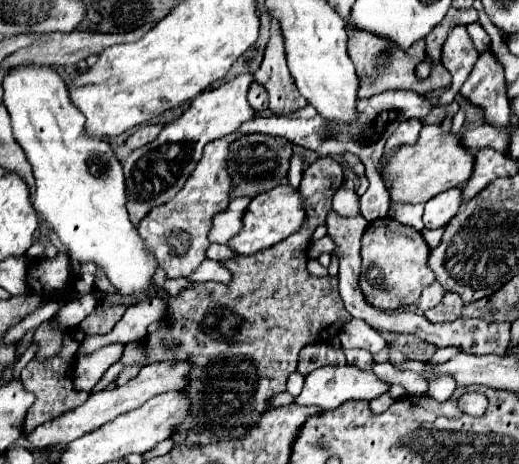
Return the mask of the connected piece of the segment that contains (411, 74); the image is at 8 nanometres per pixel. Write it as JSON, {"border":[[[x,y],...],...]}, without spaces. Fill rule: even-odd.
{"border":[[[349,29],[349,57],[355,63],[357,75],[361,79],[359,99],[373,97],[373,95],[387,91],[387,89],[411,89],[411,91],[417,91],[419,95],[427,95],[435,89],[447,87],[451,81],[449,73],[441,65],[433,67],[429,79],[417,79],[415,65],[425,57],[425,43],[423,41],[417,41],[413,47],[409,47],[409,51],[401,51],[395,47],[395,43],[389,43],[377,35],[369,35],[363,31]],[[443,81],[447,81],[447,85]]]}

